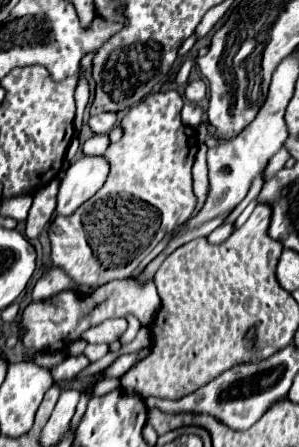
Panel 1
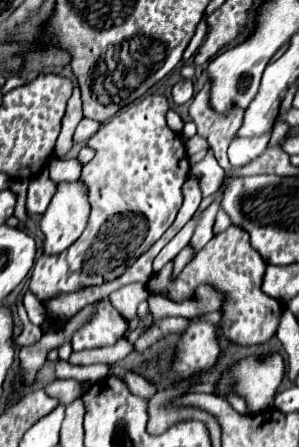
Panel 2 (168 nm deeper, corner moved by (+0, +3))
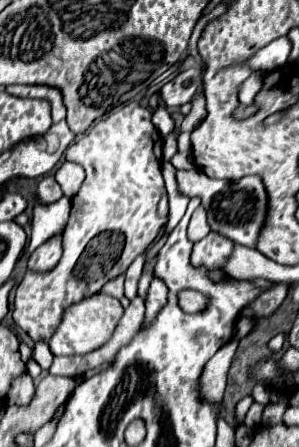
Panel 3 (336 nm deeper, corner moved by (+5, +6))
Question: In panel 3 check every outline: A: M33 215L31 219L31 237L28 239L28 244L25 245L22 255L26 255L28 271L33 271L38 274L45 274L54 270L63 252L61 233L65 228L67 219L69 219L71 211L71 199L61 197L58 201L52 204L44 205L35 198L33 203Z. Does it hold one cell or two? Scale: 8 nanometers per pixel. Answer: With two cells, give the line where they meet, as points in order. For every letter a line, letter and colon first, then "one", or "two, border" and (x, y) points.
A: two, border (60, 233), (44, 241), (27, 256)

